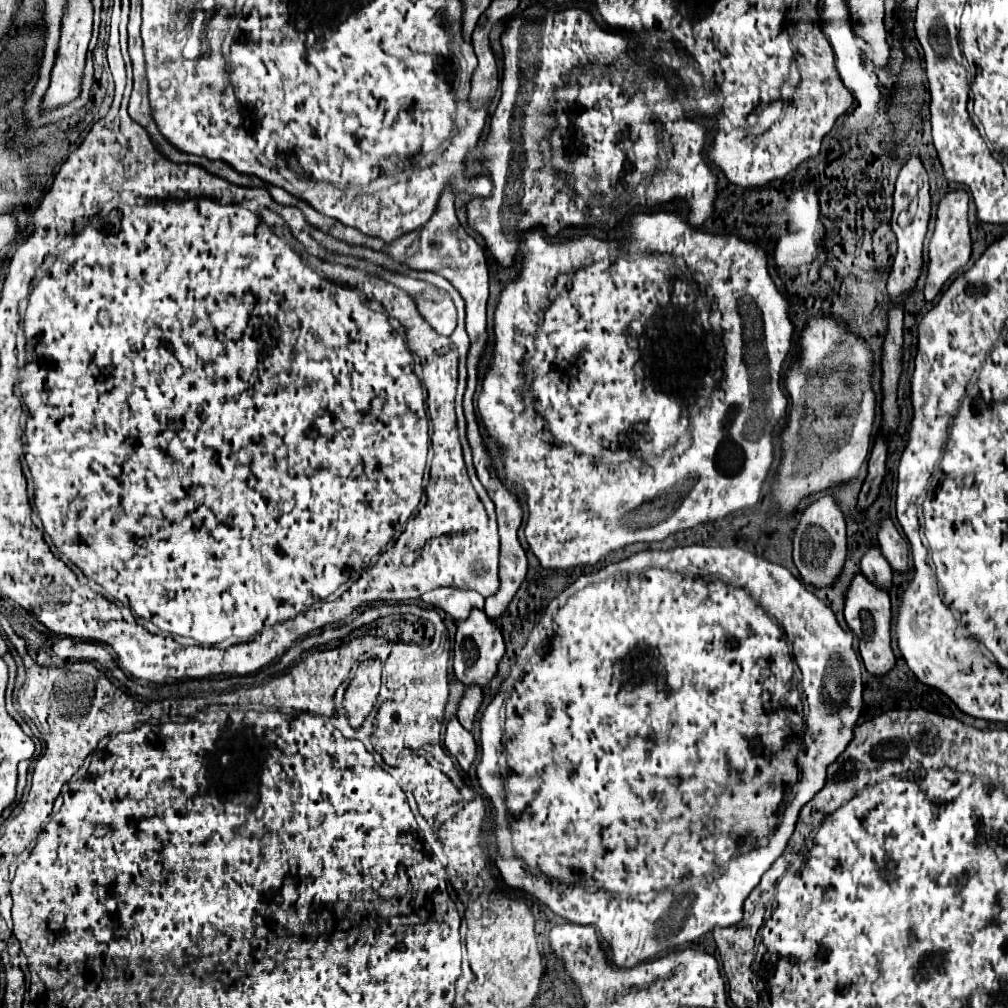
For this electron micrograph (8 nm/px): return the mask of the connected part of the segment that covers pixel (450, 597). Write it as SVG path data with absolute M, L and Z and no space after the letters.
M443 586L435 588L431 592L425 592L421 596L425 602L443 608L449 616L453 616L457 622L467 618L471 608L483 608L483 596L475 590L465 590L457 586Z

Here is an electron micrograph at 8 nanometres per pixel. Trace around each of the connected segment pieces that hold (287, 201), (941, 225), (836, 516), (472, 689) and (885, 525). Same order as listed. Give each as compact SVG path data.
M261 184L271 198L277 204L283 206L297 206L303 214L305 220L321 230L323 234L331 234L337 236L337 240L343 240L347 244L357 244L357 246L367 246L371 250L377 252L385 252L387 256L391 256L393 260L415 268L415 270L425 270L425 272L435 272L439 276L443 276L445 280L449 280L455 290L463 296L465 300L465 324L467 324L467 334L471 338L471 348L483 348L487 342L487 320L485 320L485 306L487 306L487 298L489 298L489 272L487 272L487 264L485 264L485 254L481 250L481 246L463 230L463 226L459 224L455 210L453 210L453 198L451 194L443 194L443 202L439 204L439 214L435 214L435 218L431 218L431 222L427 222L427 226L419 228L415 234L405 234L405 238L395 240L391 244L383 244L377 238L365 238L363 234L359 234L357 230L345 228L341 222L335 222L333 218L323 218L323 214L311 210L311 206L307 206L307 202L303 200L295 200L291 194L287 194L283 188L275 188L269 184Z
M951 190L941 198L941 202L937 206L935 232L933 232L931 242L929 242L927 282L925 282L925 290L923 290L927 302L933 302L937 298L937 294L943 290L943 286L949 282L949 278L953 278L957 272L961 272L971 258L967 204L969 204L969 196L965 190Z
M819 494L811 504L807 504L799 516L799 524L793 532L793 560L801 572L803 582L813 586L829 586L839 576L847 554L845 538L845 518L839 502L831 494Z
M477 684L467 686L465 694L463 694L463 700L459 702L459 708L457 708L457 720L463 724L463 728L473 730L473 720L475 720L475 714L479 710L481 702L483 702L481 688Z
M883 516L879 520L877 540L879 540L879 546L883 548L883 554L887 554L891 568L905 572L907 562L909 562L909 546L907 546L907 540L901 538L901 534L897 532L897 528L889 516Z

